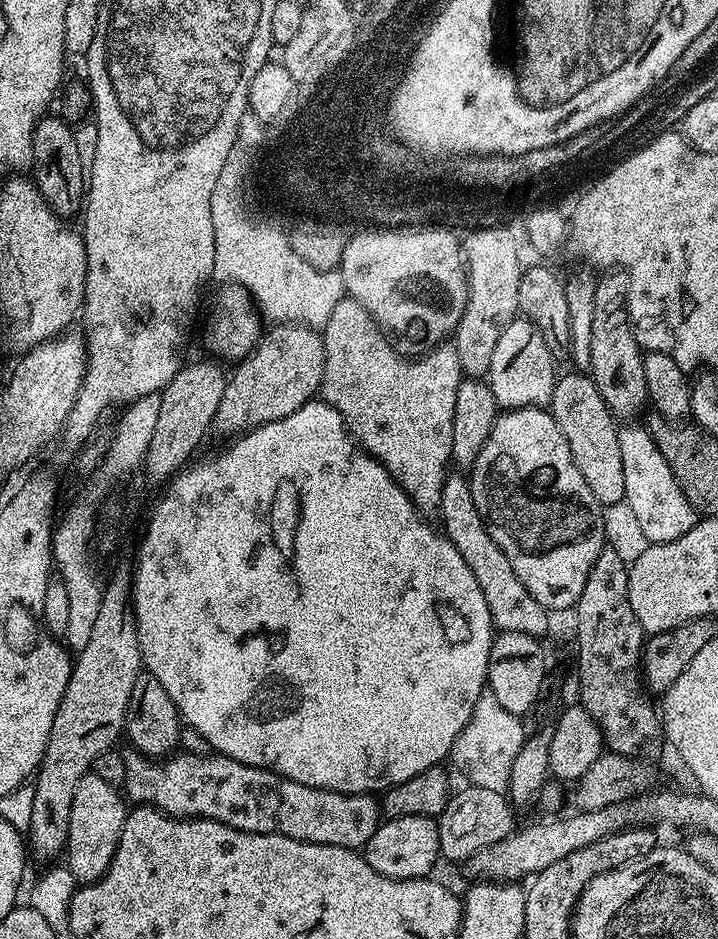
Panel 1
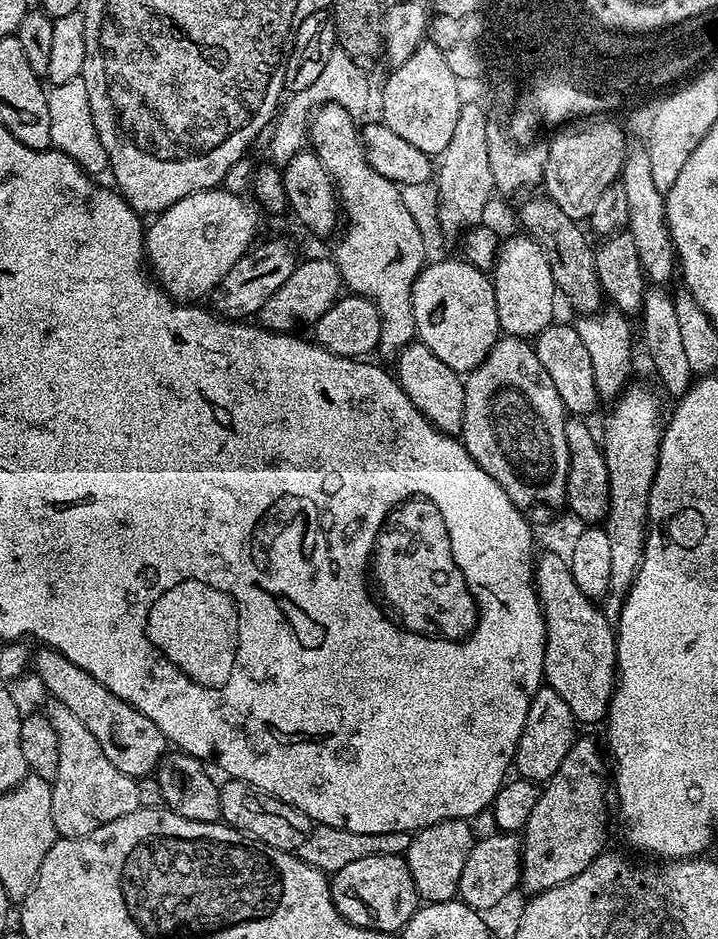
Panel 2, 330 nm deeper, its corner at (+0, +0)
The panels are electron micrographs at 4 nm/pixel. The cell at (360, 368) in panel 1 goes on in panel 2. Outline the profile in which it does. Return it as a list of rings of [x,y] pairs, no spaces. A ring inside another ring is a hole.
[[[339,104],[317,108],[310,125],[310,148],[326,166],[334,181],[342,212],[348,215],[348,229],[336,248],[334,259],[343,287],[349,293],[373,300],[382,318],[379,355],[395,358],[417,339],[412,313],[412,287],[426,263],[424,236],[404,201],[401,185],[382,178],[370,166],[364,153],[357,117]]]

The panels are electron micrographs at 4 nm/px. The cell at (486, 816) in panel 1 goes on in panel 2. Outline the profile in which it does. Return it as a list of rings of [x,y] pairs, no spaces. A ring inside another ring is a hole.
[[[443,820],[434,826],[421,828],[413,835],[406,859],[410,866],[410,878],[414,878],[416,892],[424,904],[457,899],[462,866],[466,866],[466,858],[470,858],[473,843],[468,820]]]

